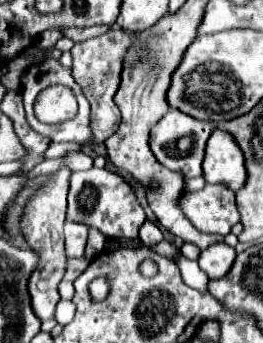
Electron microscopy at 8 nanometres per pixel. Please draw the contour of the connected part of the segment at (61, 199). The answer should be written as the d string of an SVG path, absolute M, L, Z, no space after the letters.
M59 171L53 175L53 179L35 193L35 197L27 203L25 215L21 221L23 233L39 255L39 265L33 271L29 279L29 293L33 301L33 311L37 313L39 319L55 319L55 305L59 303L59 283L63 281L65 275L65 265L67 265L67 255L65 255L65 235L63 235L63 223L67 217L67 187L69 187L69 175L71 171Z

